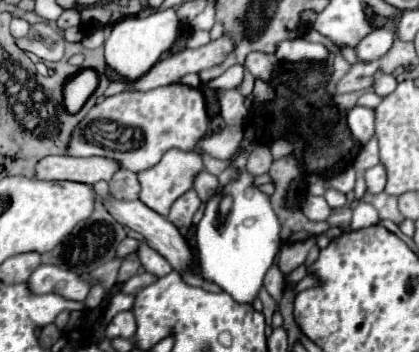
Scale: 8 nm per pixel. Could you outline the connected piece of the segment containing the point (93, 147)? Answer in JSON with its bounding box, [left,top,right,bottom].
[66,84,208,172]

